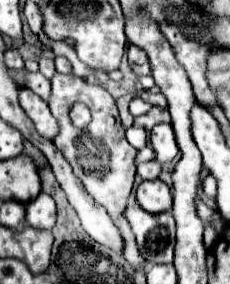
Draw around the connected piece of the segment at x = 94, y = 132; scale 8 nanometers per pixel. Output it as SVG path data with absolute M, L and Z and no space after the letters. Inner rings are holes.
M55 73L51 79L51 95L47 103L49 103L53 117L59 123L59 133L53 139L55 147L71 163L73 173L83 181L87 193L93 195L93 199L99 205L103 205L113 219L119 217L127 205L127 197L133 187L137 149L131 147L129 141L125 139L125 131L121 127L115 99L101 85L89 85L85 79L77 75ZM73 103L85 103L91 109L93 119L91 119L91 125L85 127L85 137L81 137L83 131L73 129L69 121L67 113Z

